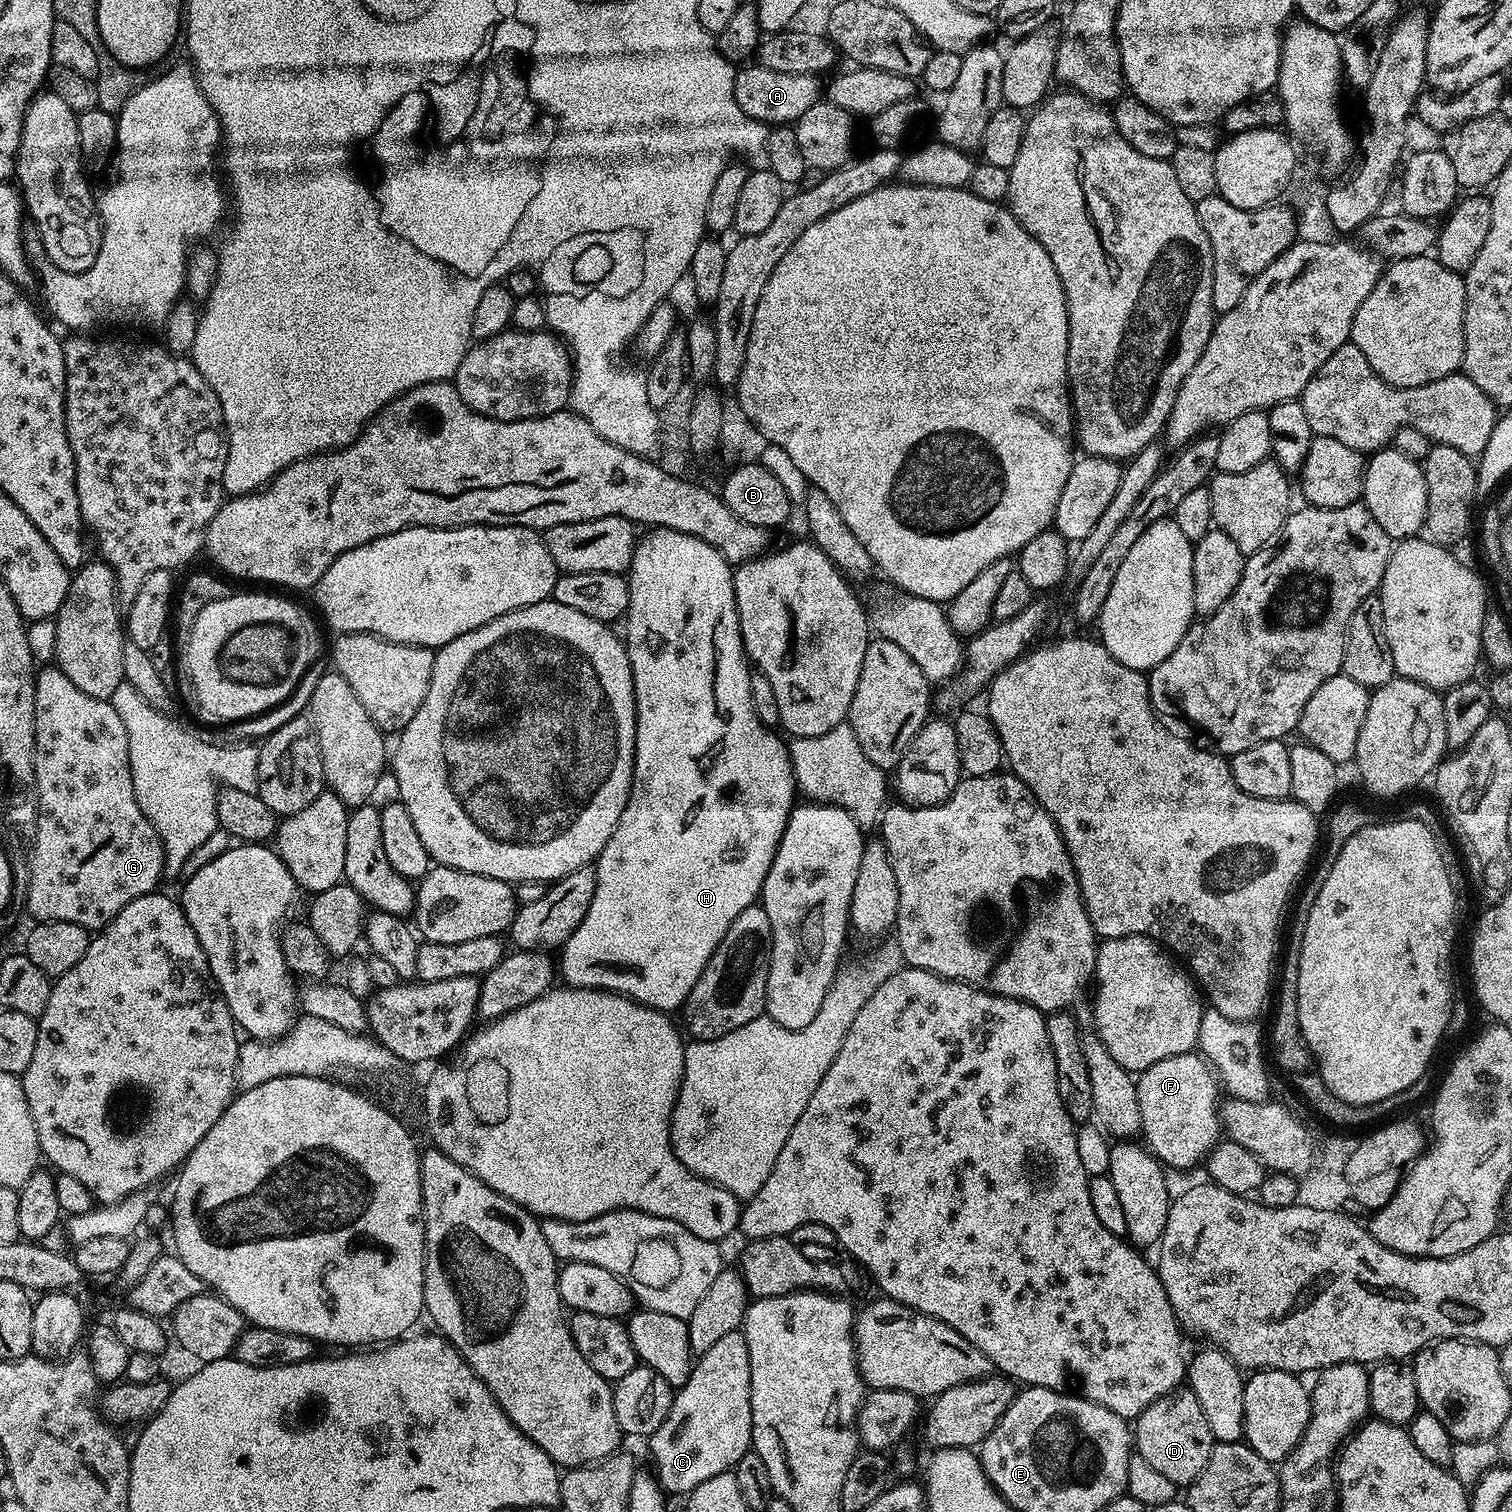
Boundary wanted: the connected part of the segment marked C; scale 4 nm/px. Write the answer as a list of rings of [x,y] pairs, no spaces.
[[[743,1331],[725,1334],[710,1350],[699,1353],[689,1380],[673,1395],[665,1420],[650,1437],[654,1475],[665,1493],[691,1494],[706,1478],[731,1472],[752,1448],[752,1411],[750,1410],[750,1350],[746,1350]]]

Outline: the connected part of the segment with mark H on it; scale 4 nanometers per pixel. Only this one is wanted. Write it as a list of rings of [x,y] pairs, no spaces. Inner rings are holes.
[[[663,526],[653,527],[649,532],[652,533],[645,540],[643,537],[637,543],[636,552],[632,556],[632,567],[626,573],[628,589],[630,590],[630,602],[628,603],[628,611],[626,613],[628,622],[626,647],[628,650],[628,661],[632,667],[632,689],[636,695],[636,757],[632,759],[632,788],[628,792],[628,801],[622,810],[622,818],[618,818],[618,826],[614,826],[614,834],[610,834],[606,846],[601,850],[598,859],[595,861],[596,889],[594,890],[594,902],[590,902],[590,910],[586,914],[586,918],[582,918],[578,930],[574,930],[574,934],[570,934],[570,938],[559,949],[558,976],[565,985],[573,988],[601,988],[604,992],[616,992],[619,996],[627,996],[628,999],[635,1000],[638,1004],[644,1004],[648,1008],[653,1008],[665,1014],[672,1014],[675,1013],[675,1008],[676,1011],[683,1009],[685,998],[690,994],[690,990],[694,990],[694,982],[698,982],[702,970],[706,970],[706,962],[710,962],[714,950],[718,950],[718,942],[722,942],[722,938],[726,938],[726,930],[730,930],[730,922],[734,922],[734,918],[738,918],[738,914],[742,914],[742,910],[753,907],[757,903],[758,897],[763,893],[766,874],[774,862],[774,854],[778,850],[778,842],[786,830],[786,822],[790,818],[794,805],[797,803],[798,789],[796,786],[796,775],[792,772],[792,760],[788,757],[788,744],[785,741],[780,741],[775,736],[774,733],[776,732],[771,727],[764,726],[762,721],[759,720],[758,714],[755,713],[754,704],[751,702],[750,678],[752,672],[750,671],[750,661],[744,655],[744,643],[740,634],[738,610],[734,602],[733,565],[729,564],[726,558],[722,558],[722,554],[718,554],[718,550],[714,550],[714,546],[702,542],[696,536],[675,532],[673,528]]]

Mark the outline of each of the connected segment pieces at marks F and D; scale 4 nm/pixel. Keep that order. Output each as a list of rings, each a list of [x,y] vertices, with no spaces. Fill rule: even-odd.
[[[1193,1050],[1154,1062],[1135,1081],[1142,1110],[1140,1130],[1148,1151],[1169,1169],[1203,1165],[1222,1136],[1222,1085],[1216,1069]]]
[[[1181,1386],[1170,1395],[1158,1398],[1134,1420],[1135,1451],[1146,1458],[1154,1470],[1160,1471],[1178,1486],[1193,1484],[1198,1474],[1202,1474],[1202,1466],[1206,1466],[1210,1458],[1213,1443],[1206,1414],[1202,1414],[1198,1398],[1194,1398],[1192,1389],[1187,1386]]]

